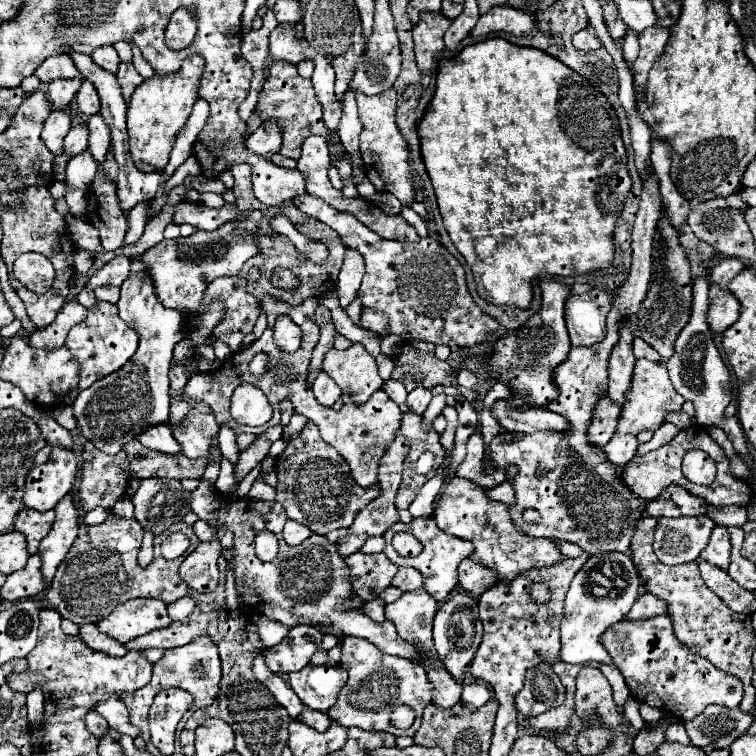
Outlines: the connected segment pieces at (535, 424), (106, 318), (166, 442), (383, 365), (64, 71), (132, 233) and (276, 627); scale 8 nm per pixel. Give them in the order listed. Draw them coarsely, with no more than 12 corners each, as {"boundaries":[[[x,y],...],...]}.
{"boundaries":[[[496,400],[492,416],[510,432],[568,432],[568,420],[546,408],[512,410]],[[110,302],[70,330],[80,390],[116,372],[138,334]],[[166,424],[144,430],[138,440],[150,450],[180,454]],[[376,356],[378,374],[388,380],[394,370],[394,360],[390,356]],[[68,54],[48,56],[36,72],[44,84],[82,74]],[[141,202],[130,211],[129,228],[122,246],[142,236],[148,221],[148,203]],[[258,616],[260,640],[266,648],[280,644],[290,628]]]}

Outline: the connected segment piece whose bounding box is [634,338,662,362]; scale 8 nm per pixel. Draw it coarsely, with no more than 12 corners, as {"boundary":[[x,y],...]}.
{"boundary":[[634,338],[634,356],[662,362],[642,338]]}

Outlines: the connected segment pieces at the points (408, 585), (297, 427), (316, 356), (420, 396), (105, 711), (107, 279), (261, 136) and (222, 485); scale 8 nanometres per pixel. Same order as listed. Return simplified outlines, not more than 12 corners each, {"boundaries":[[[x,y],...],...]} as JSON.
{"boundaries":[[[400,568],[392,586],[402,592],[422,586],[422,576],[414,568]],[[292,416],[283,429],[286,442],[296,438],[308,420],[304,416]],[[332,322],[320,328],[310,368],[322,366],[324,354],[334,344]],[[418,386],[408,394],[406,404],[422,416],[432,392]],[[106,700],[96,710],[120,734],[140,736],[122,700]],[[116,256],[102,266],[88,288],[120,286],[130,272],[130,258]],[[266,120],[246,140],[264,158],[280,150],[280,126]],[[227,459],[220,465],[220,474],[215,483],[219,493],[231,496],[235,483],[234,466]]]}

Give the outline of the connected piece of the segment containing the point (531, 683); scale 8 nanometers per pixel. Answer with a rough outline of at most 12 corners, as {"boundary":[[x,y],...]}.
{"boundary":[[548,662],[526,672],[516,708],[524,718],[562,702],[564,686]]}

